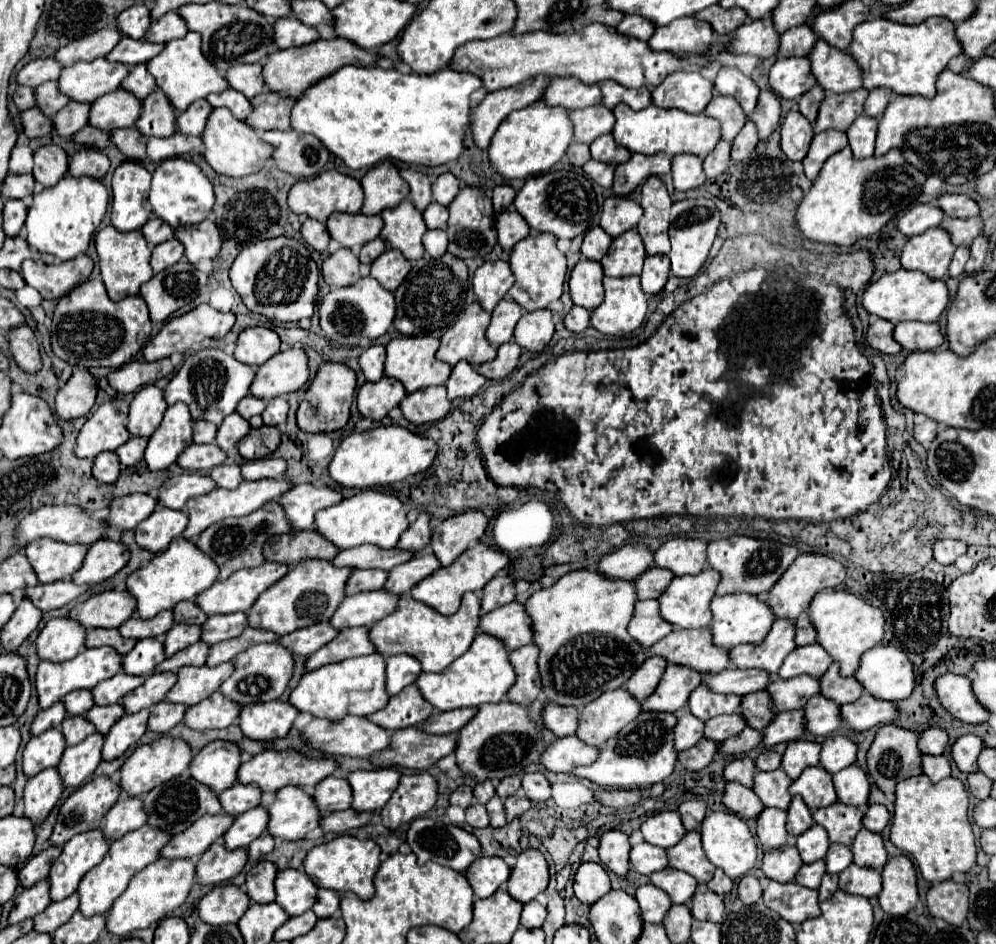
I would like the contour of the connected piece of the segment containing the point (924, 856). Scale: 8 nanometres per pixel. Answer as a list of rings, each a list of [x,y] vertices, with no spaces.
[[[917,775],[897,783],[895,795],[897,801],[891,825],[891,841],[919,865],[925,881],[941,883],[951,879],[955,871],[965,873],[975,865],[977,845],[967,817],[969,797],[959,779],[947,777],[939,783],[931,783],[927,775]]]

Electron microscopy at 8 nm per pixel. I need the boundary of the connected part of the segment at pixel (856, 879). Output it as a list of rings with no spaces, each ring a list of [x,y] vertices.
[[[849,865],[841,875],[839,875],[839,887],[851,895],[861,895],[861,893],[871,893],[863,897],[875,897],[881,893],[881,873],[877,869],[869,867],[859,867],[859,865]]]

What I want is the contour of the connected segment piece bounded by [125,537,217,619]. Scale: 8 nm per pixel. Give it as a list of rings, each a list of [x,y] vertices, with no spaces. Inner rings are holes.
[[[179,537],[173,539],[173,543],[169,543],[169,547],[157,553],[149,563],[133,571],[127,577],[125,585],[127,585],[127,593],[135,599],[137,615],[141,619],[151,619],[159,611],[173,609],[179,601],[195,599],[201,591],[209,589],[215,581],[217,581],[217,565],[207,555],[201,555],[191,541]]]

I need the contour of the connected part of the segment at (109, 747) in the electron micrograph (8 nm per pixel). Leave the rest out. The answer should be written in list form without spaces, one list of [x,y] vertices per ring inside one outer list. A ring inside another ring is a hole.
[[[149,709],[123,715],[105,735],[105,743],[101,749],[103,761],[113,761],[121,757],[131,745],[135,745],[141,739],[141,735],[147,731],[147,719],[149,719]]]

